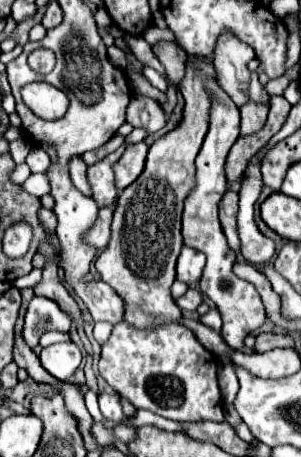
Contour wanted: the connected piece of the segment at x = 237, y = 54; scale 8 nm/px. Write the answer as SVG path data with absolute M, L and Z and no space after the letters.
M222 32L214 48L214 68L218 72L218 84L236 106L248 102L246 88L250 80L248 62L254 58L254 48L238 40L232 32Z

